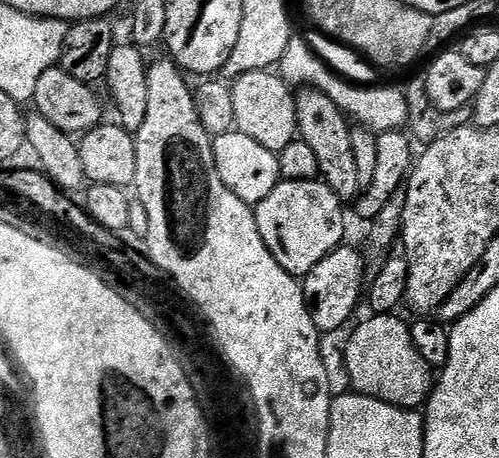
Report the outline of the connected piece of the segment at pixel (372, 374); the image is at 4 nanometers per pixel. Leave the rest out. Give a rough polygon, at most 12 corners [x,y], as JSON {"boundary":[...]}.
{"boundary":[[393,313],[354,328],[345,362],[362,397],[412,410],[435,373]]}

